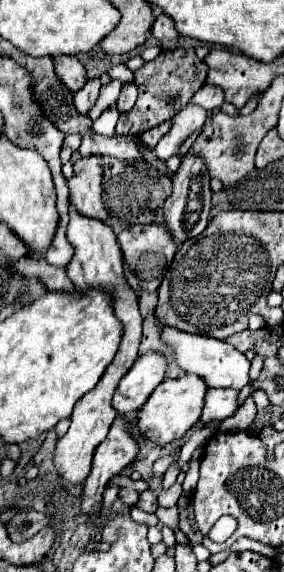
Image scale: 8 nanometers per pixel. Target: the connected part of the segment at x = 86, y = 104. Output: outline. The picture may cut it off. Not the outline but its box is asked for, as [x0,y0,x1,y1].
[73,78,101,116]

